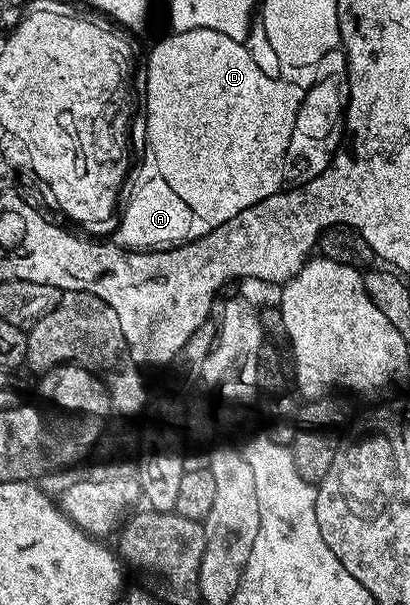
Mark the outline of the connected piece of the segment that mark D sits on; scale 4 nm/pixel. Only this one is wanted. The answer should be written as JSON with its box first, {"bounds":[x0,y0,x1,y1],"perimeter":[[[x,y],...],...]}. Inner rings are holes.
{"bounds":[147,28,306,228],"perimeter":[[[197,28],[187,32],[172,32],[169,35],[152,49],[147,63],[147,141],[157,167],[156,174],[161,182],[169,185],[198,214],[201,221],[214,228],[238,216],[243,209],[250,208],[282,190],[285,183],[287,145],[290,144],[291,132],[298,117],[299,105],[305,99],[306,88],[293,81],[269,75],[257,63],[244,42],[233,40],[221,32]]]}

